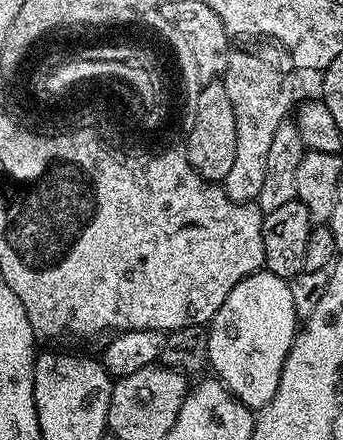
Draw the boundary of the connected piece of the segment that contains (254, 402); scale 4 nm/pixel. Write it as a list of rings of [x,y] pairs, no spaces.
[[[266,268],[254,270],[245,280],[233,284],[233,292],[225,296],[225,304],[217,308],[206,327],[210,373],[241,404],[253,412],[262,410],[281,384],[281,368],[300,326],[290,281]]]

